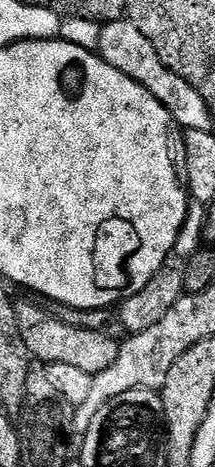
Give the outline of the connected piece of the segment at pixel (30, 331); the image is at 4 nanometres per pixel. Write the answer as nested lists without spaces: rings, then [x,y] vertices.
[[[19,303],[16,307],[16,322],[20,322],[20,334],[24,334],[24,342],[31,357],[43,365],[61,362],[95,377],[108,370],[118,358],[119,341],[108,338],[106,334],[96,334],[96,330],[76,330],[76,326],[67,326],[38,304]]]

